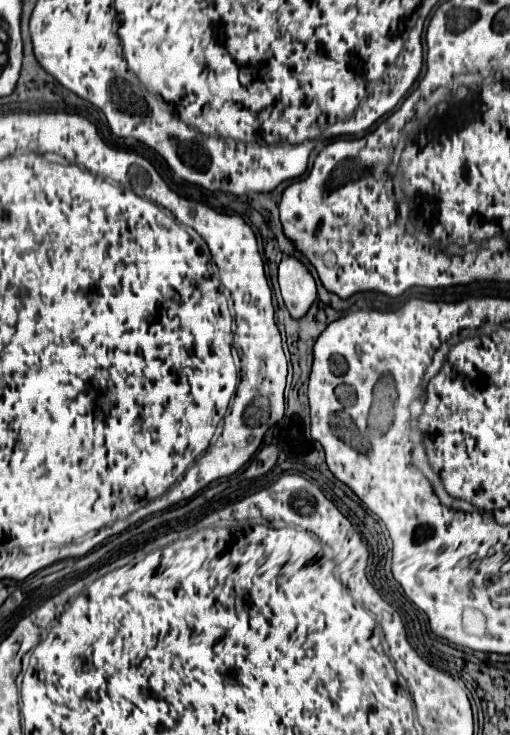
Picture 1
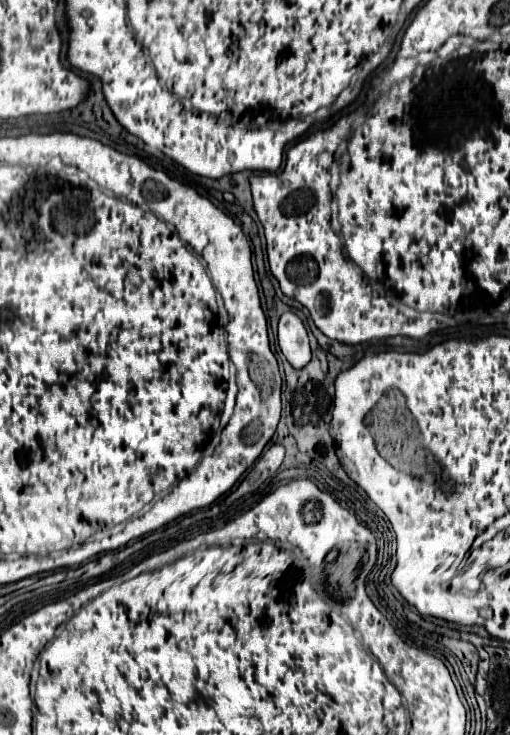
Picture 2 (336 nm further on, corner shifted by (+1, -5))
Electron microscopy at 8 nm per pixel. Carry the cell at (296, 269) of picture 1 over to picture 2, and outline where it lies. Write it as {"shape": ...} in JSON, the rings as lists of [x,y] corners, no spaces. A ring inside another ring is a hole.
{"shape":[[[285,312],[279,318],[279,334],[277,342],[285,358],[291,362],[293,368],[303,368],[311,360],[311,348],[307,330],[301,322],[301,318],[293,312]]]}

